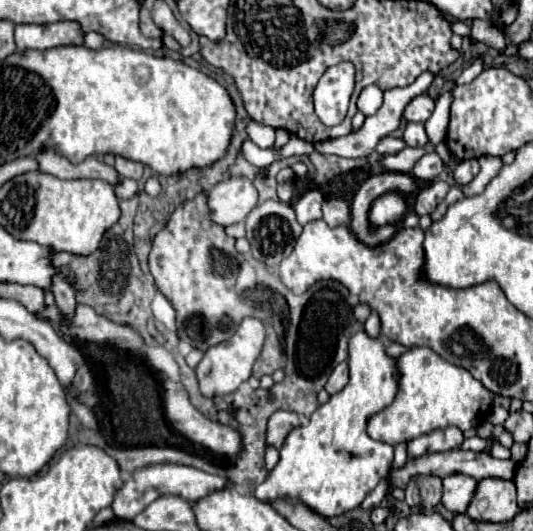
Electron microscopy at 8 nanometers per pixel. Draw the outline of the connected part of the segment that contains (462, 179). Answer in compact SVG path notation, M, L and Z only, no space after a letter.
M463 160L463 162L459 162L459 166L455 168L453 178L455 178L457 184L465 186L465 184L469 184L469 182L477 176L477 172L479 172L477 160Z

